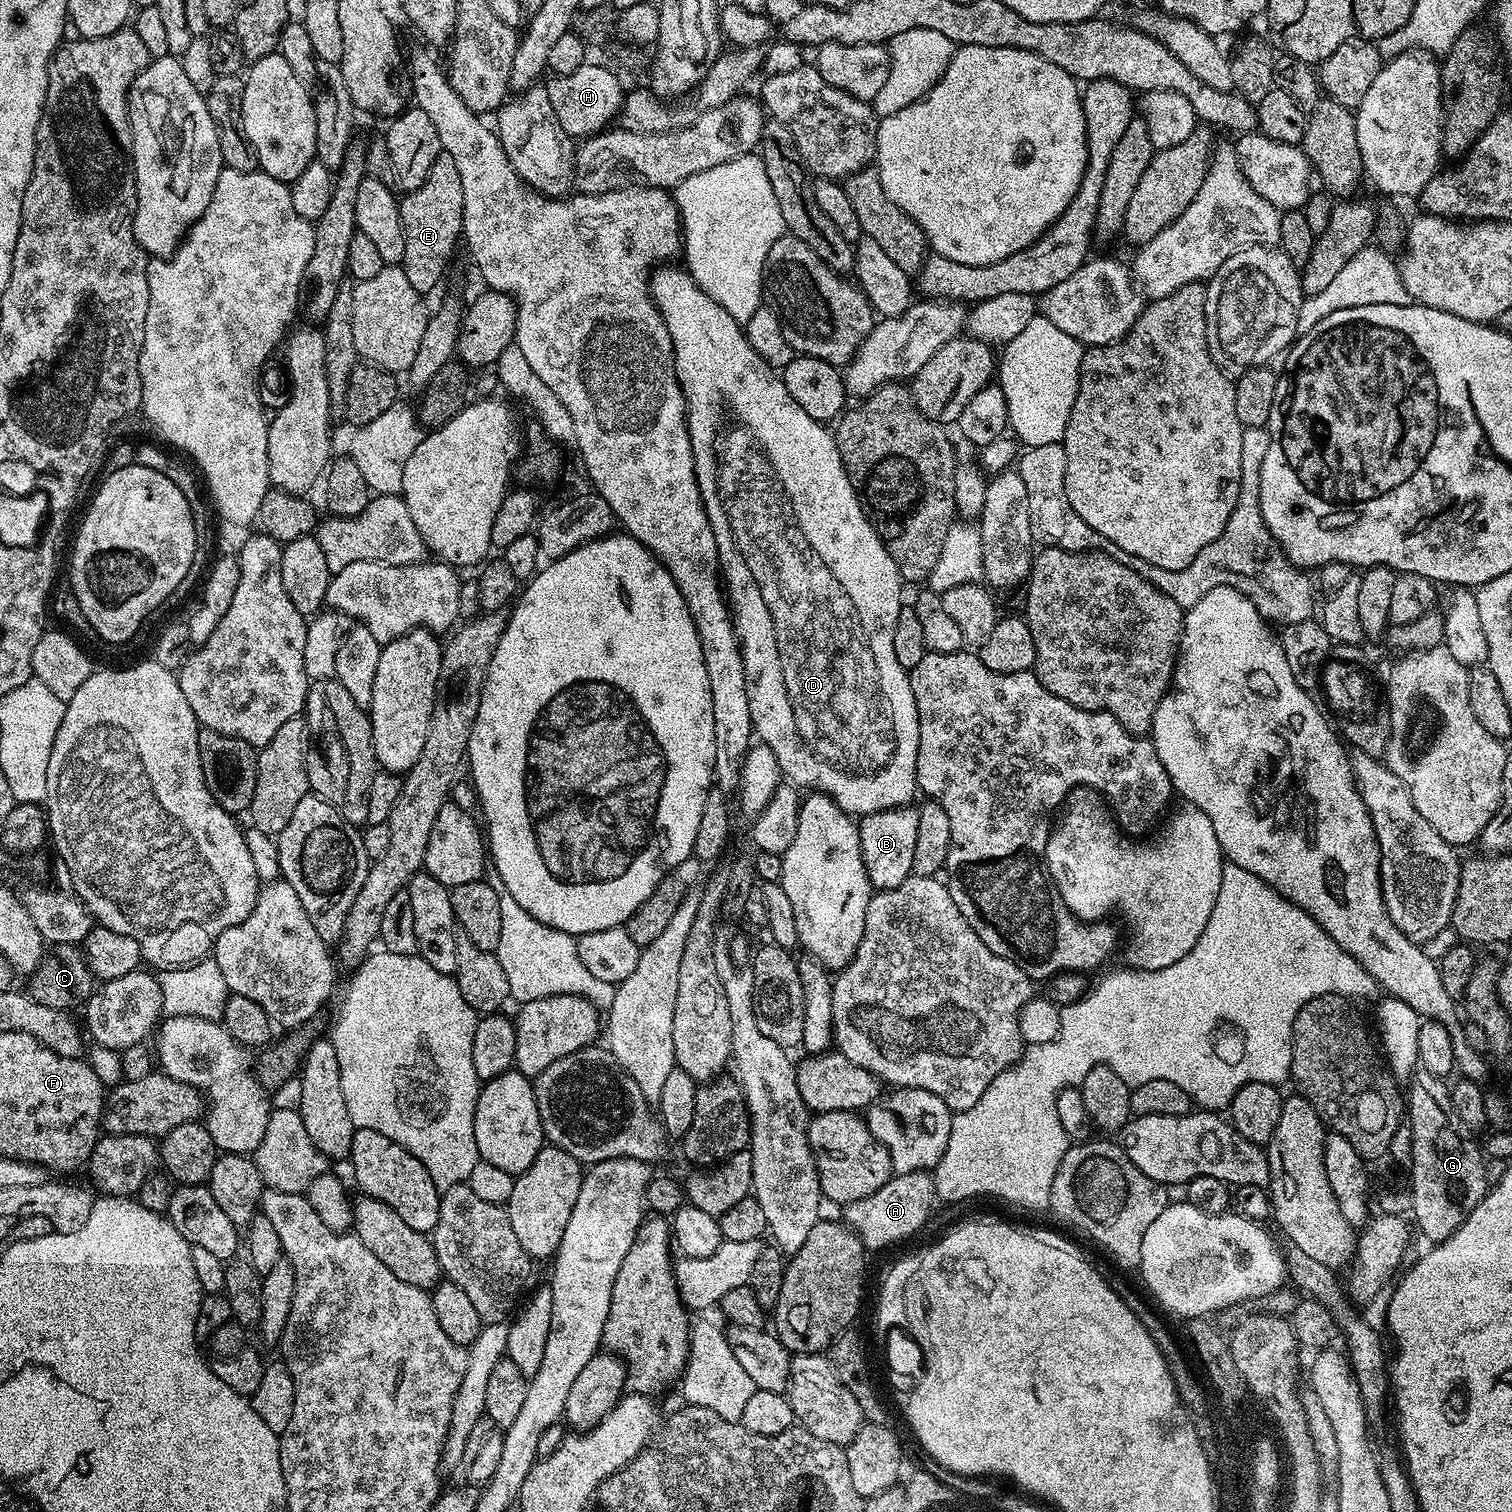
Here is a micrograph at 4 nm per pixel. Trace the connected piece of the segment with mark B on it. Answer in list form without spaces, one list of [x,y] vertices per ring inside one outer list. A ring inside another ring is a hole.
[[[912,806],[887,808],[858,820],[858,842],[868,881],[873,889],[883,890],[902,886],[913,875],[914,846],[918,842],[918,814]]]

